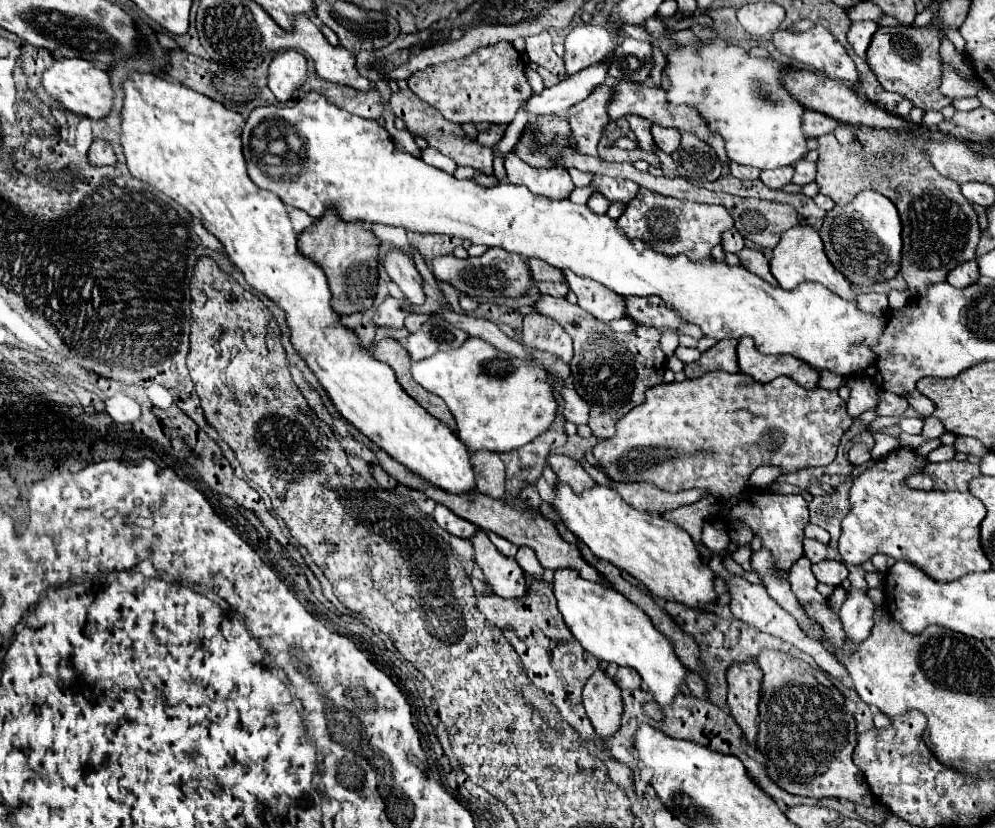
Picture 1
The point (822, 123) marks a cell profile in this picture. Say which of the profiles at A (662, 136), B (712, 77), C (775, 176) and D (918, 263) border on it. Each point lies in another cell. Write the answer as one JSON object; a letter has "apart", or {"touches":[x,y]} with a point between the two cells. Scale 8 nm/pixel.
{"A":"apart","B":{"touches":[800,126]},"C":"apart","D":{"touches":[824,134]}}

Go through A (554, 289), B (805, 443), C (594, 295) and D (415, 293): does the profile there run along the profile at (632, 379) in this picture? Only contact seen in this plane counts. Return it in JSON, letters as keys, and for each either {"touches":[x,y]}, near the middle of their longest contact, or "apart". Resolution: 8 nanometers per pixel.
{"A":{"touches":[551,295]},"B":{"touches":[630,411]},"C":{"touches":[591,314]},"D":"apart"}

